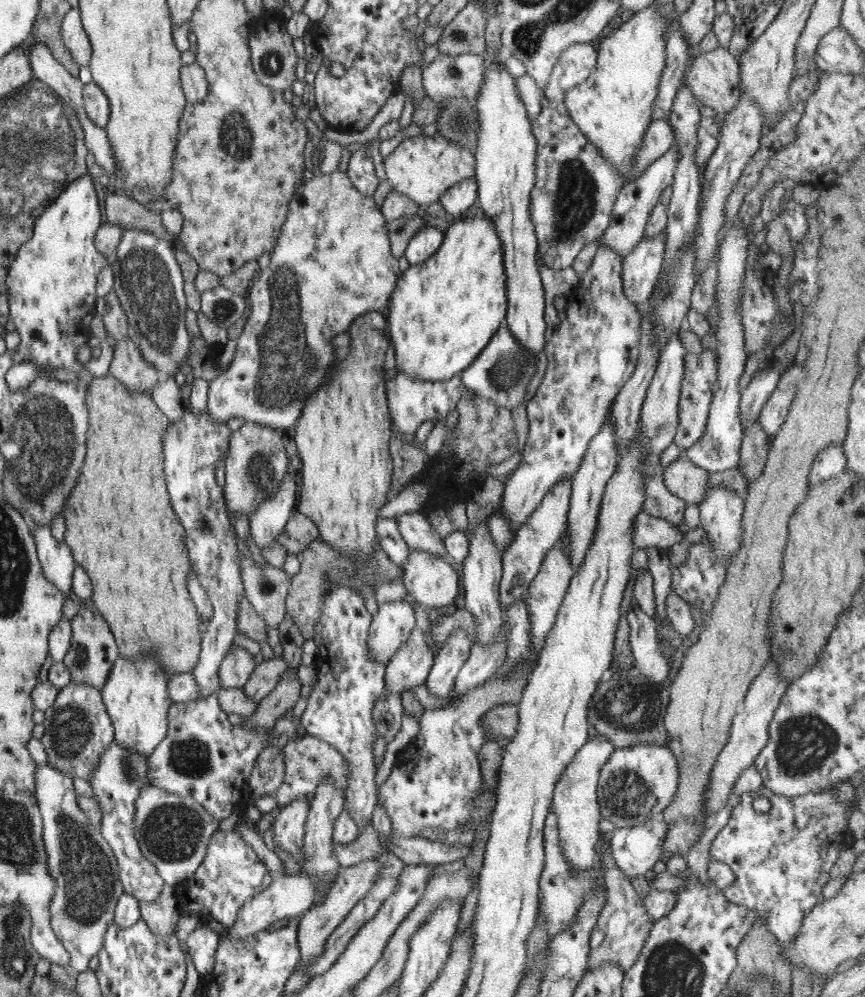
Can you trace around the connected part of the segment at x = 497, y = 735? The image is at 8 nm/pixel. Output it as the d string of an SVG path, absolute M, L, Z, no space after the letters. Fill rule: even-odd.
M500 704L489 709L479 721L487 740L500 742L502 736L512 738L519 723L520 704Z

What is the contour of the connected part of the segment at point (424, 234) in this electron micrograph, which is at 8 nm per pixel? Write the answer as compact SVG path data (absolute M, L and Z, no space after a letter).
M426 224L410 239L403 255L410 265L421 263L428 260L440 248L443 238L440 229Z

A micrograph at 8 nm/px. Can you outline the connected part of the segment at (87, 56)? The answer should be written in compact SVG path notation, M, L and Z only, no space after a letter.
M72 7L72 10L65 15L62 24L62 37L64 37L65 47L72 52L73 61L82 68L89 66L91 61L92 47L87 32L84 30L81 21L81 10Z

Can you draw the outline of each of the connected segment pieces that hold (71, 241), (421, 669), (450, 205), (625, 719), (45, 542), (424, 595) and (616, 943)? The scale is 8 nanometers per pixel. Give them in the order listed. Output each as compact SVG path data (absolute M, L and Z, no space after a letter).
M86 174L74 180L66 190L62 192L48 211L40 216L33 228L33 236L24 247L18 251L17 259L7 267L5 285L9 304L9 318L12 318L16 326L16 332L20 334L20 345L16 356L2 358L2 364L6 364L6 358L12 358L12 364L25 361L34 362L34 365L42 369L67 369L76 370L76 352L78 347L88 342L90 322L94 318L94 312L58 312L58 310L70 310L70 308L86 308L94 310L96 302L96 278L102 272L102 268L108 265L107 256L97 249L97 231L102 226L102 214L98 196L92 184L90 174Z
M414 627L408 640L390 657L385 666L384 693L412 689L424 684L435 658L420 629Z
M471 176L462 182L458 181L452 189L446 189L439 201L448 214L459 217L464 215L464 212L473 204L476 204L477 196L477 180Z
M636 673L632 676L605 677L595 690L589 704L588 722L605 736L614 748L640 743L668 744L669 736L663 720L669 705L669 687Z
M31 521L29 524L36 538L37 555L45 576L68 596L73 586L72 570L75 570L71 548L64 540L54 540L54 536L50 534L50 525Z
M410 549L402 569L403 583L411 599L426 610L449 611L453 609L454 600L456 600L456 596L459 596L460 586L458 586L458 572L454 569L450 559L446 560L426 551Z
M609 844L602 848L602 859L599 862L604 868L606 890L608 890L607 899L598 915L596 926L604 932L604 942L598 948L591 950L586 971L593 970L601 964L611 964L611 962L619 964L621 970L627 971L640 957L646 937L656 920L647 913L643 900L638 897L636 890L632 887L631 880L622 874L622 870L612 858Z

